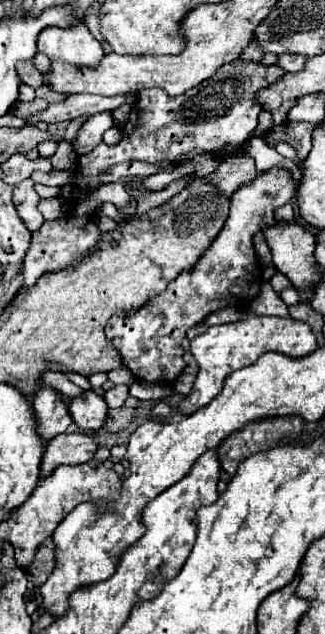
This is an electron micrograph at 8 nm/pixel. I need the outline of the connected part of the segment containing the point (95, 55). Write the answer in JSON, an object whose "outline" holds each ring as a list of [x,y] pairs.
{"outline":[[[83,23],[75,29],[71,27],[71,31],[47,27],[37,39],[37,51],[45,53],[49,61],[63,61],[75,67],[97,67],[105,55]]]}

